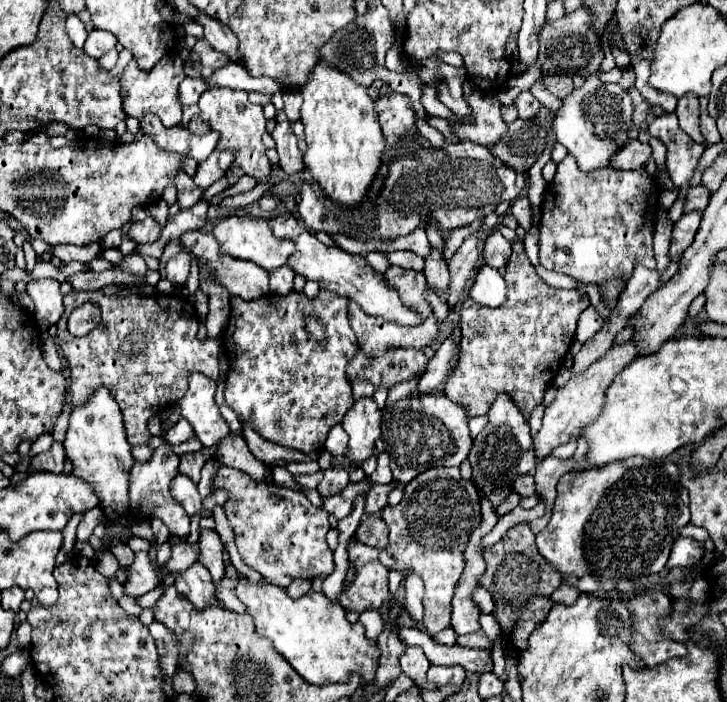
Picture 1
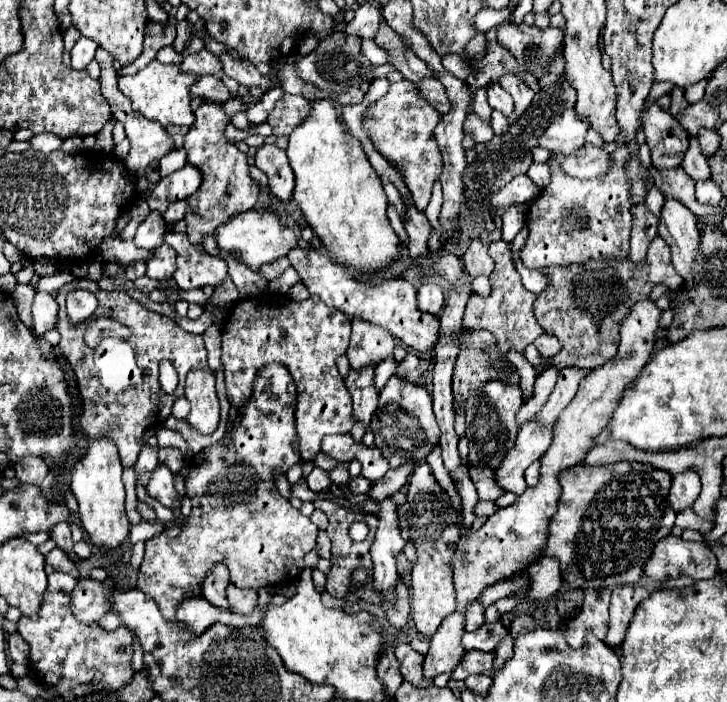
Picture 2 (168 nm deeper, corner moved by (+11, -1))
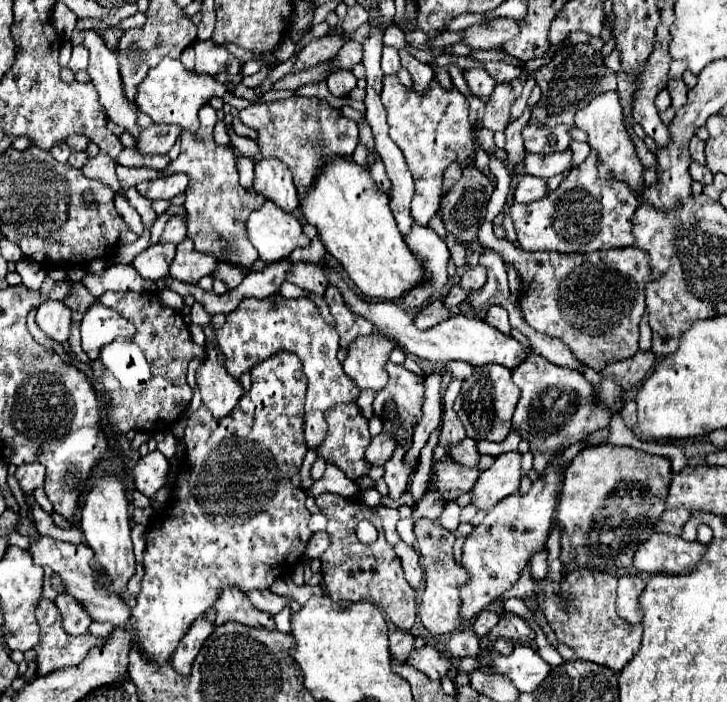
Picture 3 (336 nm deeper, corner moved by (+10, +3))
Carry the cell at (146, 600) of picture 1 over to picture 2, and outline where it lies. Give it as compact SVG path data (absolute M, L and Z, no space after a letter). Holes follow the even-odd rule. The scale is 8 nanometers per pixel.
M107 612L99 622L97 622L103 630L107 630L107 632L113 632L113 630L117 630L119 626L121 626L121 620L117 620L117 616L115 616L115 612Z

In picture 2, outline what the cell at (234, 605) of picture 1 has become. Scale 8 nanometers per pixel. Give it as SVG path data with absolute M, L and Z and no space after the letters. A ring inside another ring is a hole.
M233 588L229 592L229 602L231 602L231 610L239 612L239 614L251 614L253 608L257 606L257 590L239 590Z

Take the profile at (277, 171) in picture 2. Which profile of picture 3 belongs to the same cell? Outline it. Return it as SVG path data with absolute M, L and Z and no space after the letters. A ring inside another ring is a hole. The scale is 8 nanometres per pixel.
M262 158L256 162L254 174L254 190L258 194L272 200L286 212L292 212L298 206L298 192L292 182L292 172L282 160Z

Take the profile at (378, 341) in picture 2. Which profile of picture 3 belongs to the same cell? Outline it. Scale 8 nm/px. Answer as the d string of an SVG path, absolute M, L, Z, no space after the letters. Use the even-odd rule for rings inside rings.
M328 286L328 290L324 292L324 298L328 302L330 314L336 320L336 330L340 334L340 348L348 348L356 340L356 336L360 336L360 334L374 332L374 324L370 324L370 320L366 320L346 308L346 302L344 302L338 288Z

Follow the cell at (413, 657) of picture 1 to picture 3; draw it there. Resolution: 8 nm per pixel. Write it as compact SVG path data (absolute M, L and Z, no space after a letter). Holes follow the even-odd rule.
M432 646L414 648L408 656L408 664L414 666L416 670L424 672L430 680L440 680L452 668L452 662L446 658L446 654L440 654Z

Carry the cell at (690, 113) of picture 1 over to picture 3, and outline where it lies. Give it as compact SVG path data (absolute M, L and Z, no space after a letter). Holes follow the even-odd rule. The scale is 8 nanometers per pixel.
M668 80L668 92L672 96L672 108L682 108L686 104L686 84L682 80Z

